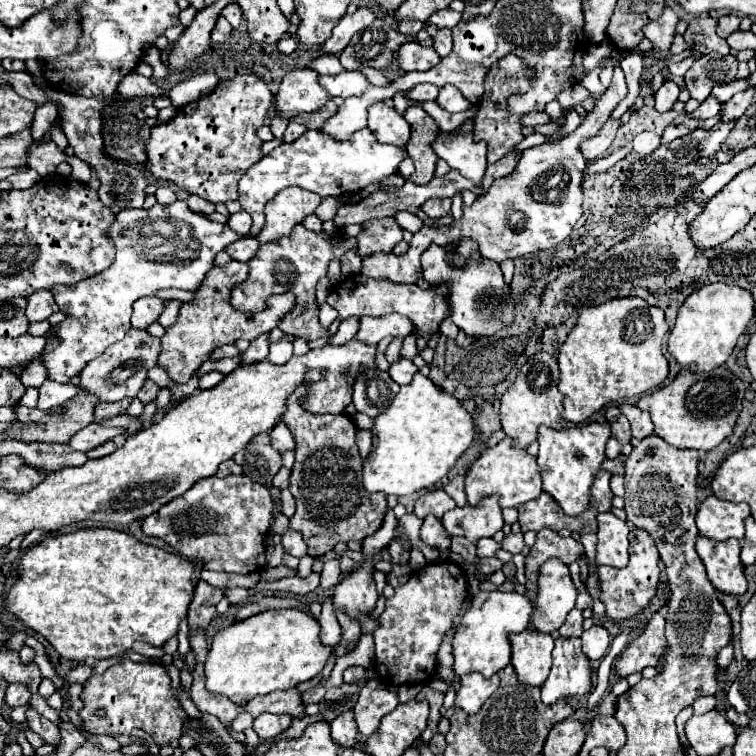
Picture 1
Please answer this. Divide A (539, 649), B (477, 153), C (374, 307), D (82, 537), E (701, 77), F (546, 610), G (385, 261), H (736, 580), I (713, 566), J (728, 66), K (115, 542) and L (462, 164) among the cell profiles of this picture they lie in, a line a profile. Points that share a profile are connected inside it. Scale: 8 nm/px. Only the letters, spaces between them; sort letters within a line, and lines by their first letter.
A
B L
C
D K
E J
F
G
H I

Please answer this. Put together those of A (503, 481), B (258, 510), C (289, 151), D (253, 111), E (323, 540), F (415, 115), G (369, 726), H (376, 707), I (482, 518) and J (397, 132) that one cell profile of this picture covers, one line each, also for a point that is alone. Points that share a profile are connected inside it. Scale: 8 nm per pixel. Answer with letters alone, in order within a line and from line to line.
A
B
C
D
E
F
G H
I
J

